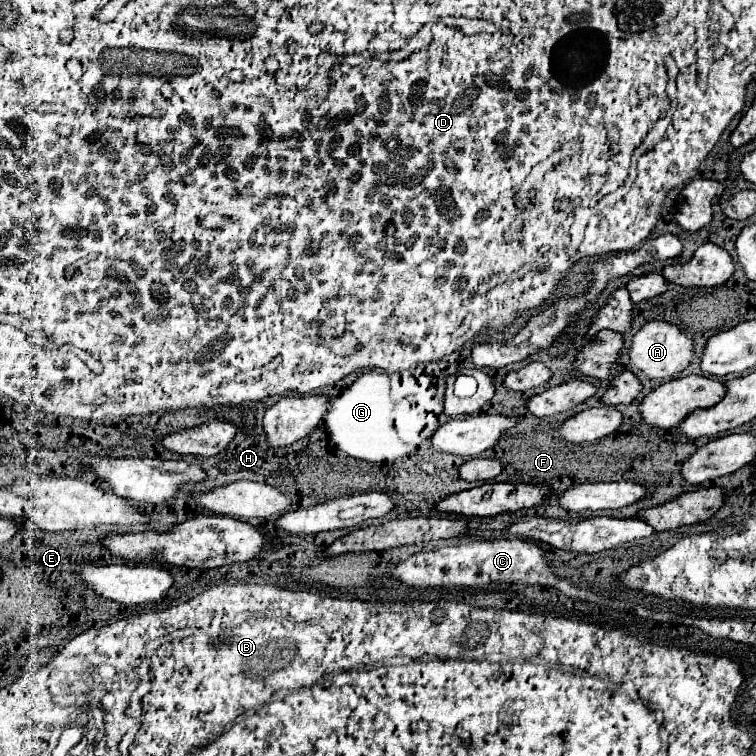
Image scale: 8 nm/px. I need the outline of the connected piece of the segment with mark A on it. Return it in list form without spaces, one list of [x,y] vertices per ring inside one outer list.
[[[649,321],[633,337],[631,367],[643,371],[647,377],[653,379],[675,379],[689,367],[693,353],[695,353],[695,343],[689,337],[685,337],[679,331],[679,327],[665,321]]]

